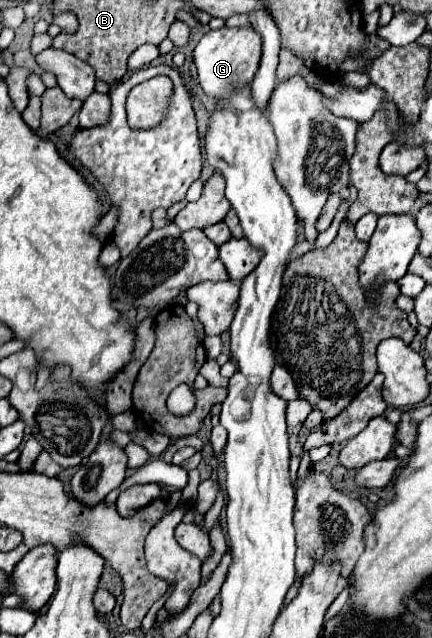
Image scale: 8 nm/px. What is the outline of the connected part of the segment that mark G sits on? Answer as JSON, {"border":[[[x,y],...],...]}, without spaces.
{"border":[[[223,27],[217,31],[209,31],[197,43],[193,51],[193,61],[197,65],[199,83],[203,91],[215,99],[227,97],[239,85],[249,83],[259,67],[261,59],[261,37],[255,33],[253,27]]]}

